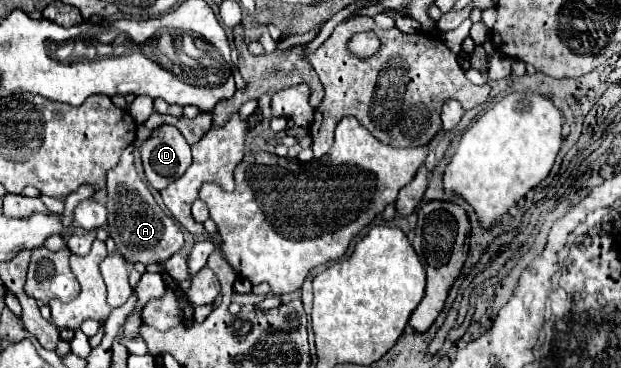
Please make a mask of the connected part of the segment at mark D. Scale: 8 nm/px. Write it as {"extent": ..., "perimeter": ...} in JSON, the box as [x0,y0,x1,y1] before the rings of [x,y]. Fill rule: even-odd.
{"extent":[137,125,191,189],"perimeter":[[[161,125],[153,137],[137,147],[143,159],[145,177],[155,189],[165,189],[191,165],[191,147],[173,125]]]}

